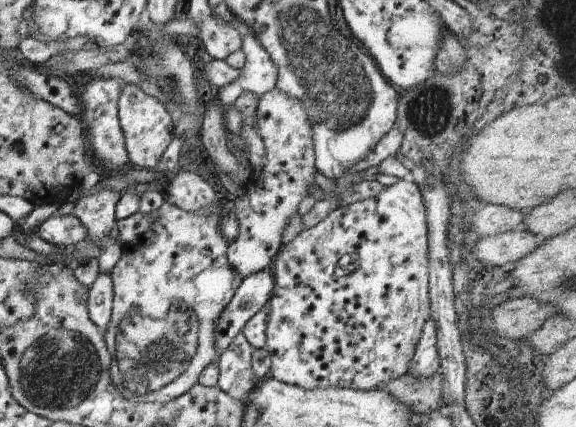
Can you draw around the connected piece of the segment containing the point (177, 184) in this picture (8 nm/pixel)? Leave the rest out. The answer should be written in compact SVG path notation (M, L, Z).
M177 169L169 178L166 202L190 213L204 209L215 210L218 207L212 185L197 172Z

